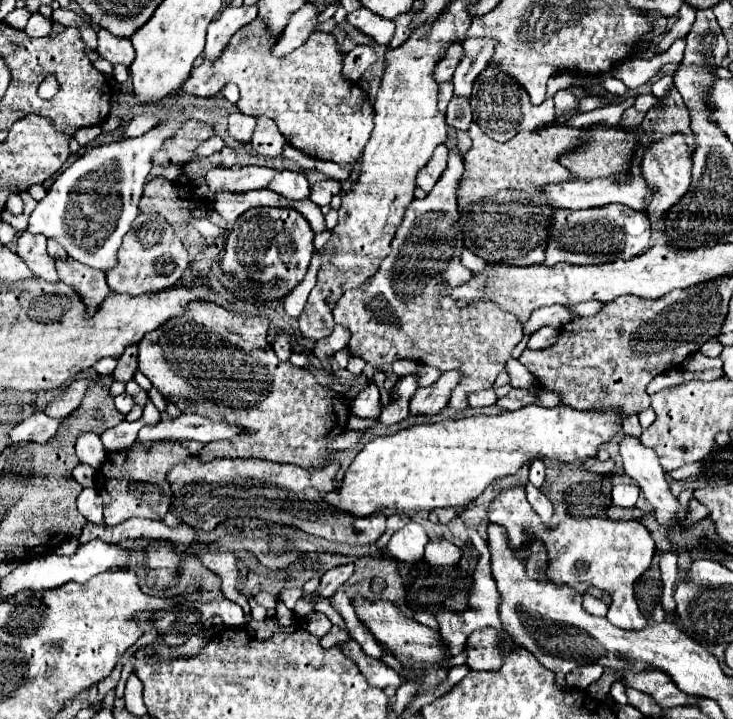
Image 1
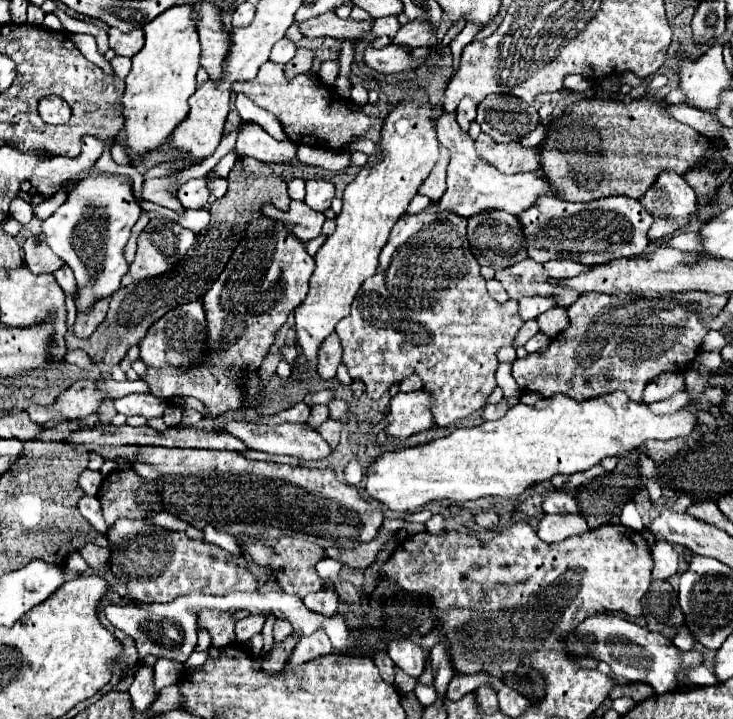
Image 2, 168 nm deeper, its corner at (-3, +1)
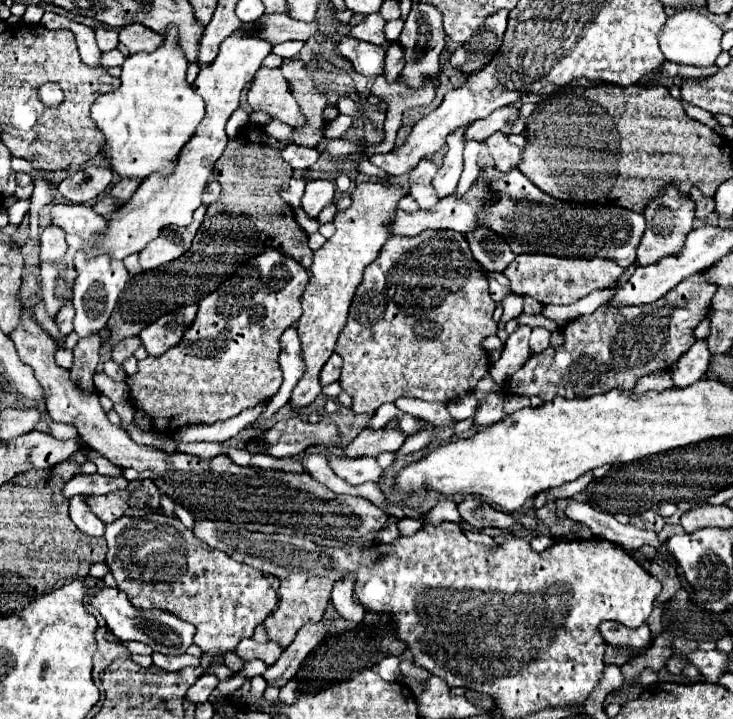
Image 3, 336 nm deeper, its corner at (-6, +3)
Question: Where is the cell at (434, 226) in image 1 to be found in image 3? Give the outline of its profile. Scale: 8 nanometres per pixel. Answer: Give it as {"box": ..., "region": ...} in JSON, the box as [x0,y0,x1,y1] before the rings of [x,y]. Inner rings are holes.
{"box":[335,230,499,414],"region":[[[431,230],[419,236],[391,236],[379,258],[365,270],[363,282],[353,296],[347,324],[335,344],[335,352],[343,358],[339,382],[353,396],[351,410],[373,414],[381,404],[395,402],[403,394],[441,404],[471,394],[491,366],[481,342],[499,332],[493,312],[495,300],[489,294],[489,284],[479,270],[479,262],[469,250],[465,234]]]}

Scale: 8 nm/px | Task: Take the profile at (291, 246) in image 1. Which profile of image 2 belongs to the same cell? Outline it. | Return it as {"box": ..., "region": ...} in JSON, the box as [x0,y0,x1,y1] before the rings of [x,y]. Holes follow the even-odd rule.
{"box":[142,218,312,418],"region":[[[270,218],[250,222],[226,268],[202,298],[208,324],[208,358],[190,366],[190,370],[148,368],[142,380],[148,384],[150,394],[166,402],[188,396],[198,398],[206,406],[206,418],[218,418],[228,410],[242,408],[246,374],[260,370],[276,332],[290,312],[304,302],[312,270],[312,256],[284,222]]]}

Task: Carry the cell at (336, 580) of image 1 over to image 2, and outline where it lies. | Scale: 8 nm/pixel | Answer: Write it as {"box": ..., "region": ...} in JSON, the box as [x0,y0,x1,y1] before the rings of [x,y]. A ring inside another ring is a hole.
{"box":[304,590,338,616],"region":[[[318,590],[316,594],[308,594],[304,598],[304,606],[322,616],[334,616],[338,606],[338,594],[334,590]]]}

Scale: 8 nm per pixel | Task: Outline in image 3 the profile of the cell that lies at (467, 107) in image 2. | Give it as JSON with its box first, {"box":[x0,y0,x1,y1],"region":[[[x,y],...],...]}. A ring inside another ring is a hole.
{"box":[433,126,469,198],"region":[[[469,126],[457,128],[455,132],[451,132],[451,136],[447,136],[449,150],[447,150],[443,166],[439,168],[439,172],[433,178],[433,184],[435,184],[439,198],[453,194],[455,188],[457,188],[457,182],[459,182],[461,172],[463,172],[463,144],[465,144],[463,134],[465,134],[467,128]]]}

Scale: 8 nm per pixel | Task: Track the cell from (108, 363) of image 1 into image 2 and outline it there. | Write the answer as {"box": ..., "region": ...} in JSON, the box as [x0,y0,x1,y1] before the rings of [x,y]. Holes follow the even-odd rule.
{"box":[64,350,92,368],"region":[[[72,350],[72,352],[66,352],[64,362],[68,362],[68,364],[76,364],[76,366],[80,366],[80,368],[88,368],[88,366],[92,366],[90,356],[88,356],[86,352],[82,352],[82,350]]]}

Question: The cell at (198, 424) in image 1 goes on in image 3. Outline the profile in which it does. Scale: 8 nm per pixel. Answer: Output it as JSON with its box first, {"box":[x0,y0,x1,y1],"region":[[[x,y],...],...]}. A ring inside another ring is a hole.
{"box":[321,452,381,484],"region":[[[321,452],[331,470],[341,476],[343,480],[347,480],[349,484],[363,484],[363,482],[377,482],[381,478],[381,468],[377,464],[377,460],[373,456],[367,456],[367,458],[359,458],[359,460],[343,460],[341,456],[337,454],[331,454],[331,452]]]}

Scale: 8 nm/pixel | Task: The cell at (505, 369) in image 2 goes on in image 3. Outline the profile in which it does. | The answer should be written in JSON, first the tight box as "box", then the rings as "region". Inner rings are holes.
{"box":[491,326,529,386],"region":[[[519,326],[513,334],[509,334],[505,342],[505,350],[501,352],[501,358],[491,364],[491,378],[497,386],[503,386],[529,358],[529,326]]]}

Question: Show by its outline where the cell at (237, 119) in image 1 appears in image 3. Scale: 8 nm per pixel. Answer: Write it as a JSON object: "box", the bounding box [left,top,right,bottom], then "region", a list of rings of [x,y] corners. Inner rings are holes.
{"box":[281,144,319,168],"region":[[[287,144],[281,150],[281,158],[291,164],[293,168],[309,168],[311,164],[317,162],[319,152],[315,148],[307,148],[307,146],[299,146],[299,144]]]}

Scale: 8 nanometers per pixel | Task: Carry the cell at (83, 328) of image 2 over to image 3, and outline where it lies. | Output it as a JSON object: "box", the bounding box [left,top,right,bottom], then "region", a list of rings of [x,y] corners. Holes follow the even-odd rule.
{"box":[71,332,99,390],"region":[[[93,332],[89,338],[81,338],[73,348],[75,362],[71,366],[71,380],[87,390],[95,390],[93,386],[93,372],[99,364],[99,332]]]}

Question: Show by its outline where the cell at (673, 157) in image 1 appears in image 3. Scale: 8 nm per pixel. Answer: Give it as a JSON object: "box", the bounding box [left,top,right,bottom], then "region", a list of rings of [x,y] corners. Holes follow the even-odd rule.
{"box":[637,184,695,266],"region":[[[667,184],[667,188],[663,192],[659,192],[659,196],[655,196],[653,202],[647,204],[647,208],[643,210],[643,216],[647,220],[647,228],[645,228],[645,234],[637,248],[639,266],[653,264],[663,256],[679,254],[679,250],[683,248],[683,242],[685,242],[685,236],[693,230],[695,202],[689,196],[681,196],[681,192],[675,190],[675,184]]]}

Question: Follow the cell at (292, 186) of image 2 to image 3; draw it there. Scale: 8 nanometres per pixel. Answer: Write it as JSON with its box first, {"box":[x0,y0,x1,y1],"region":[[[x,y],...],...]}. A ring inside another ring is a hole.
{"box":[281,178,305,208],"region":[[[291,178],[285,188],[281,190],[281,198],[293,206],[293,208],[299,208],[301,206],[301,196],[305,192],[305,180],[297,180],[297,178]]]}

